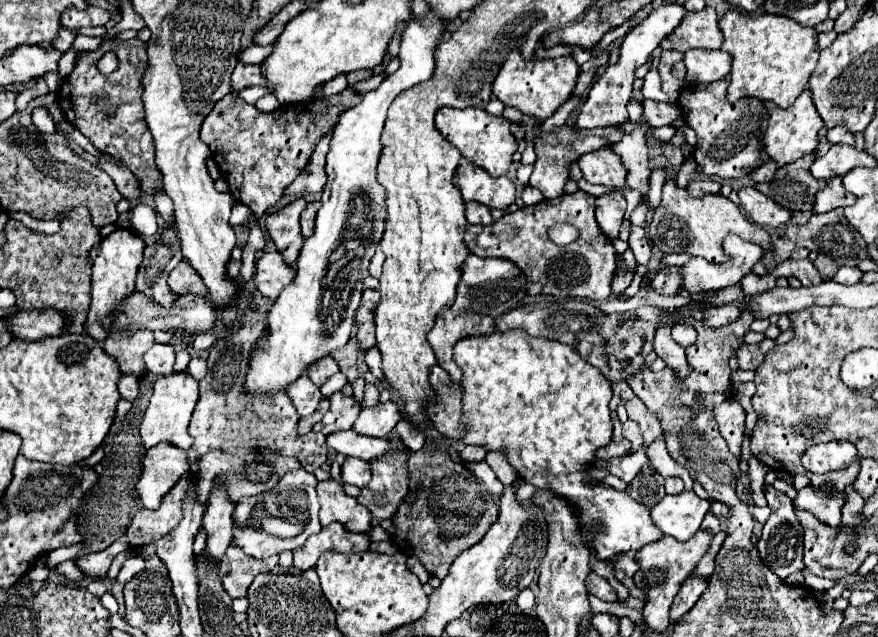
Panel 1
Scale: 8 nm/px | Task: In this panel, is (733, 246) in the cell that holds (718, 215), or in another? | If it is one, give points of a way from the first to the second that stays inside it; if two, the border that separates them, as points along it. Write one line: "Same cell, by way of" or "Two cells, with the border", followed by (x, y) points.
Two cells, with the border (721, 262), (728, 260), (728, 256), (724, 254), (722, 246), (728, 234), (736, 234), (736, 236), (742, 237), (745, 241), (752, 242)

